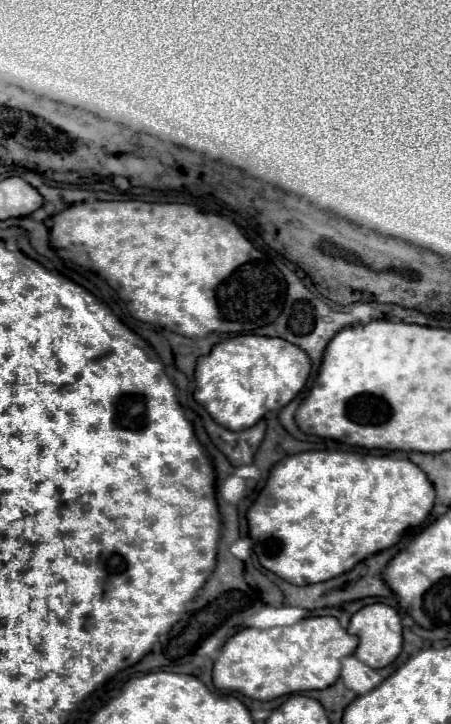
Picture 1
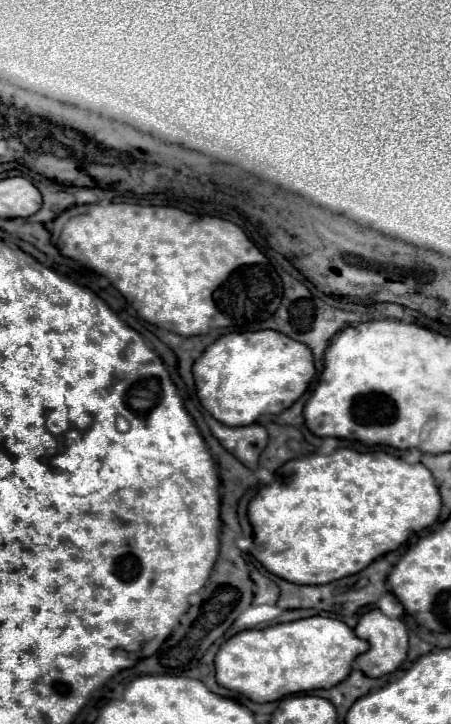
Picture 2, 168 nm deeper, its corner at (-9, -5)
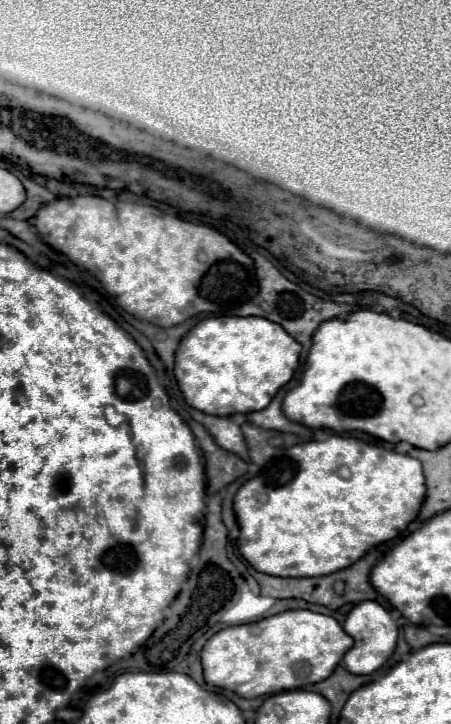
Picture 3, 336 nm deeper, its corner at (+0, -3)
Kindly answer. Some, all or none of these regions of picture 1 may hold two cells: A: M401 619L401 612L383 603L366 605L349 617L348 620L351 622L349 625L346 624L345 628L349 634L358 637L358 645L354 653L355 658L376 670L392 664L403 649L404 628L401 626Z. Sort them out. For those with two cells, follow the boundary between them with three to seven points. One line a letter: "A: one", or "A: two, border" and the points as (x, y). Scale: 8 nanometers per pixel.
A: one

